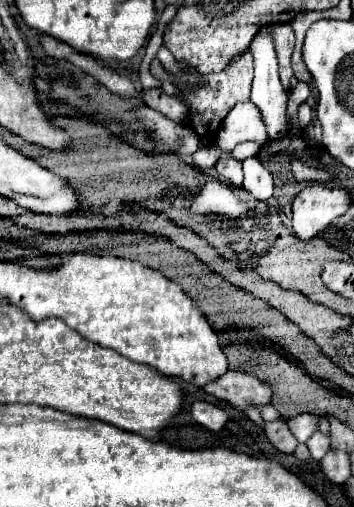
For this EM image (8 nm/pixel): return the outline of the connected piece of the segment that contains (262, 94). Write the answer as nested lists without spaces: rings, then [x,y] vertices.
[[[266,25],[262,27],[252,45],[250,45],[250,53],[254,57],[254,83],[252,83],[252,103],[260,109],[264,123],[268,127],[268,135],[270,139],[282,137],[288,129],[286,123],[286,105],[288,105],[288,93],[284,91],[282,83],[280,83],[280,75],[278,75],[278,59],[276,59],[276,47],[274,47],[274,29],[278,25]]]

